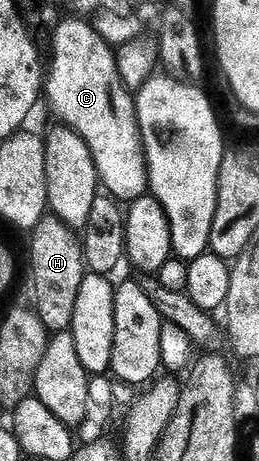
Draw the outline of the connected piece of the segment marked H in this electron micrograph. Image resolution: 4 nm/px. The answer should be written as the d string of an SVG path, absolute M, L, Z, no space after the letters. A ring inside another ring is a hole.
M55 218L40 221L32 236L34 260L32 270L32 292L36 295L34 311L49 333L65 332L71 329L74 314L74 302L78 302L78 289L86 275L84 250L72 238L71 229Z

